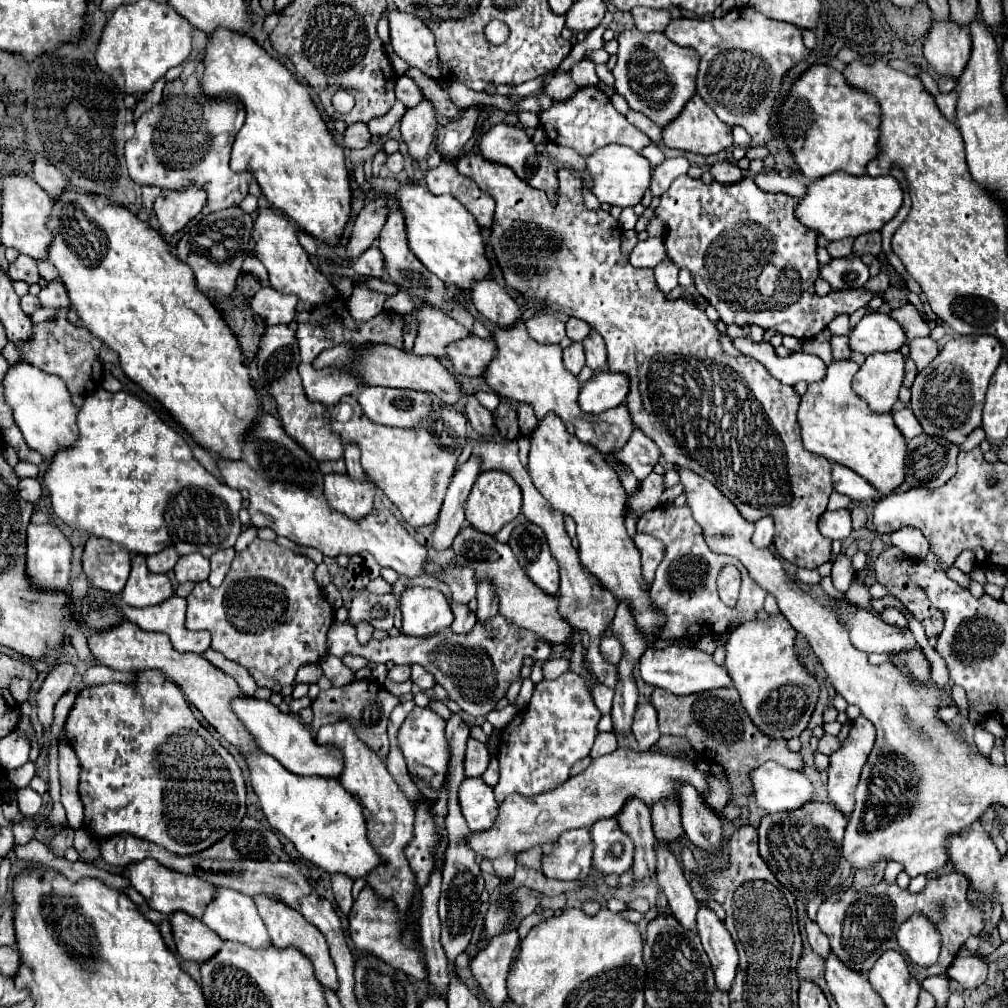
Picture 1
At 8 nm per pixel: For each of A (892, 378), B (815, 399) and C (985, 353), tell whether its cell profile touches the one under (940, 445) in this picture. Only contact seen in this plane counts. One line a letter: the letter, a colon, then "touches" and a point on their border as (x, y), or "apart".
A: apart
B: touches (905, 457)
C: touches (941, 436)

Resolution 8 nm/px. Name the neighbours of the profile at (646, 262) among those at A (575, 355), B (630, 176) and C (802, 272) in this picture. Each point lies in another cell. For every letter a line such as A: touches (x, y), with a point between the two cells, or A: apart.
A: apart
B: apart
C: touches (665, 247)

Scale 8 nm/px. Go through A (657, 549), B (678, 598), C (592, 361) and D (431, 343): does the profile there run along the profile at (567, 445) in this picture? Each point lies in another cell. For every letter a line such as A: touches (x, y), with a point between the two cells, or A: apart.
A: touches (640, 562)
B: touches (659, 608)
C: apart
D: apart

